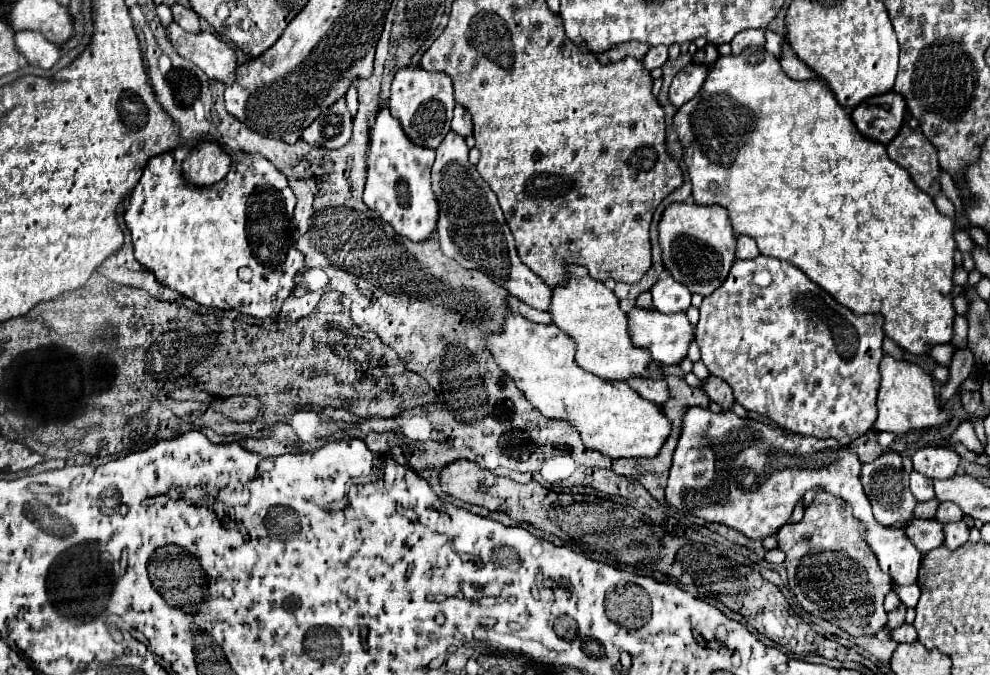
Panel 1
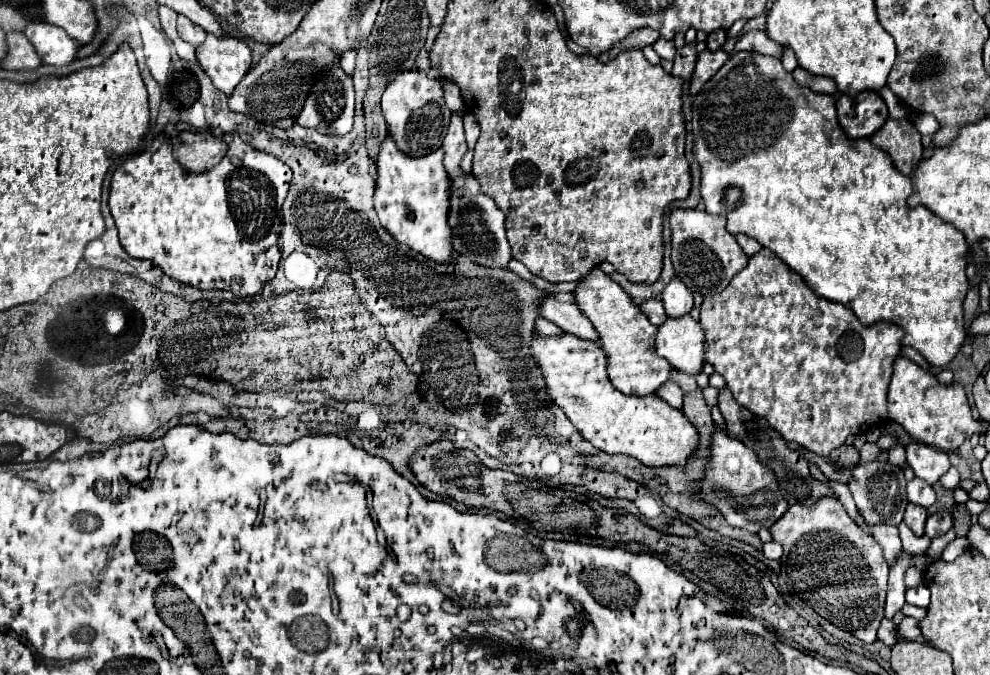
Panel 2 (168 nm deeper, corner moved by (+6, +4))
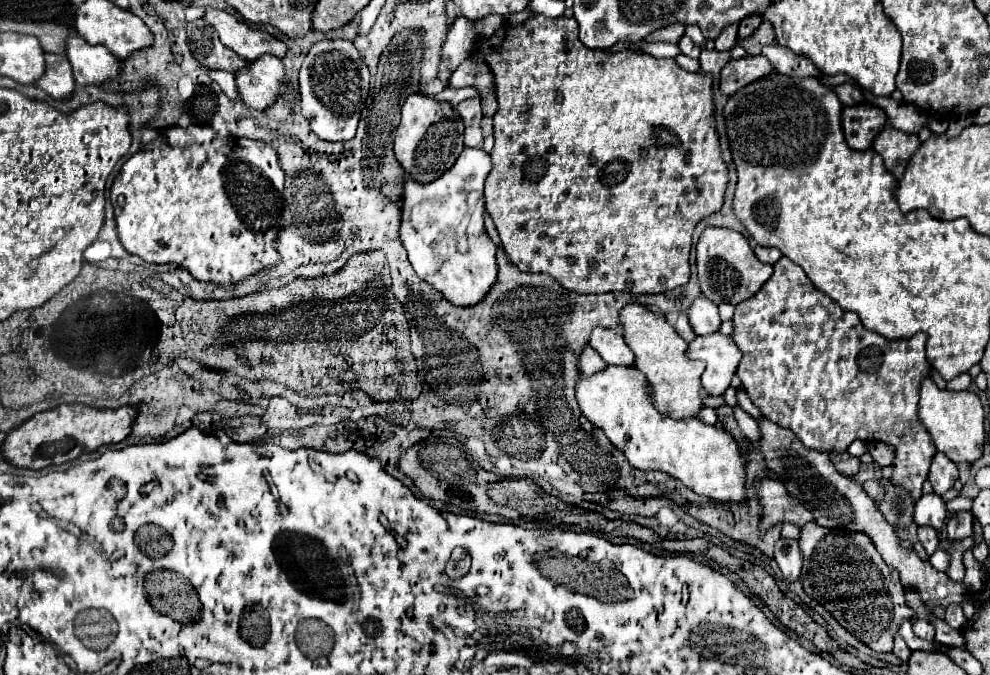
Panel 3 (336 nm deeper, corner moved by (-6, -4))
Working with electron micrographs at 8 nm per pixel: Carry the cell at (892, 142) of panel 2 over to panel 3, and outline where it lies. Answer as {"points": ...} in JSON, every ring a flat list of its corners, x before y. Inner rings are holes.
{"points":[[885,127,875,137,875,143,873,143,873,149,883,157,887,171,891,171,897,179,903,177,909,165,909,159,913,157,917,147,921,147,921,141,917,135,903,133,893,127]]}

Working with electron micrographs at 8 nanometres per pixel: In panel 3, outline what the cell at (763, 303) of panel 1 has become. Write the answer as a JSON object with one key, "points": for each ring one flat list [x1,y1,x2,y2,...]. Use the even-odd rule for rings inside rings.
{"points":[[781,257,773,269,771,279,761,287,761,291,739,303,731,319,731,339,743,353,737,377,741,379,753,405,779,427,791,429,805,447,815,451,845,451,855,439,893,445,895,473,891,479,901,483,917,501,921,497,921,485,929,473,931,457,935,455,935,447,917,419,919,383,929,371,929,363,925,359,927,335,919,333,911,339,889,341,865,329,855,313,843,311,827,295,815,289,805,271,791,259]]}

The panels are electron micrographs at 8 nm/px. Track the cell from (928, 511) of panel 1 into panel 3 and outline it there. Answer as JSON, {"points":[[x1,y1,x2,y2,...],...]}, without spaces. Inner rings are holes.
{"points":[[919,527,917,535,919,535,919,541,921,541,921,545,925,547,927,555,933,555,933,553,937,551,937,547,939,547,937,531,935,531,933,527]]}

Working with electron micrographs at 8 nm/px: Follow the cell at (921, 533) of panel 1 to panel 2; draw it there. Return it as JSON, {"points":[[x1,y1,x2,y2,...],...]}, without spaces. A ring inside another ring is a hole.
{"points":[[939,509,937,513,933,513,927,519,927,527,925,527,925,535,927,537,937,537,937,535,945,535,949,529,953,527,953,515,949,509]]}

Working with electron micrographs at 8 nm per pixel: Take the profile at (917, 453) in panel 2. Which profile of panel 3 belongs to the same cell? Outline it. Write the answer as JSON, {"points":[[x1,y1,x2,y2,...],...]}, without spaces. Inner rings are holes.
{"points":[[935,453,931,461,931,469,929,469,929,483,933,485,933,491,937,495,943,495,945,491,953,487,957,479,959,479,957,465,951,459,947,459,947,455]]}

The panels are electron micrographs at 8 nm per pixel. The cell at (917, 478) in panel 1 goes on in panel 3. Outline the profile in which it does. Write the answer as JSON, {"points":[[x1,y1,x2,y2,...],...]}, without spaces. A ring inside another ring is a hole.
{"points":[[935,493,921,495,915,503,915,523,917,525,931,525,939,529,945,521,945,515,947,515,945,501]]}

